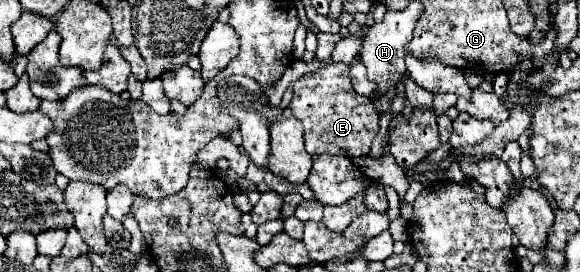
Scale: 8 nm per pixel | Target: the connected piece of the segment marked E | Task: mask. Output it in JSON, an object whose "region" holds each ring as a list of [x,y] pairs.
{"region":[[[325,64],[319,72],[303,76],[293,86],[291,112],[305,126],[305,150],[311,156],[343,154],[349,158],[367,156],[379,132],[379,112],[369,98],[351,88],[347,64]]]}

